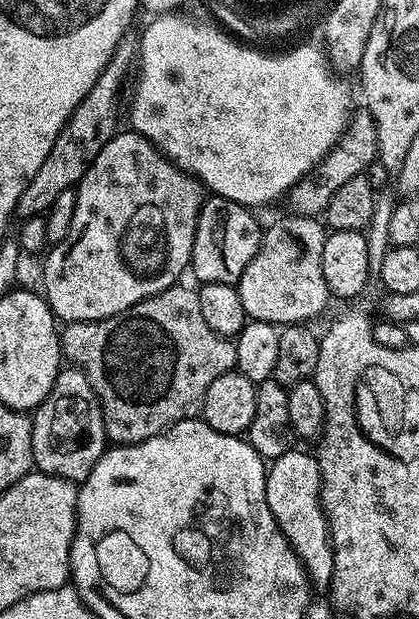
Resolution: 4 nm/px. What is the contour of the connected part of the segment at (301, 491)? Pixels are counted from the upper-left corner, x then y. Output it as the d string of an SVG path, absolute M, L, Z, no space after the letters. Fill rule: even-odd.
M300 450L287 451L282 457L271 460L266 471L266 505L270 505L278 529L304 566L313 592L327 592L334 577L334 552L328 519L320 504L320 461L315 454L307 455Z

